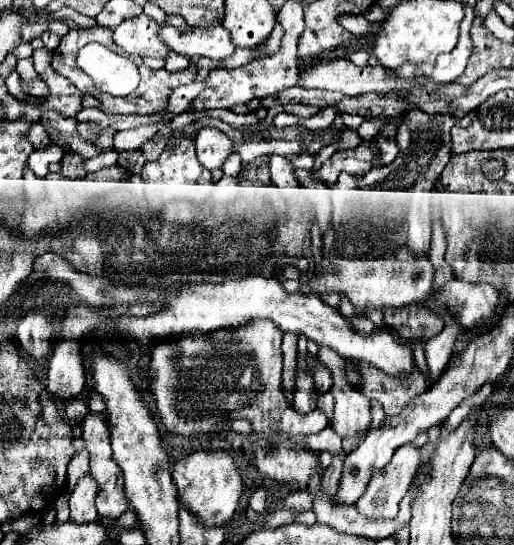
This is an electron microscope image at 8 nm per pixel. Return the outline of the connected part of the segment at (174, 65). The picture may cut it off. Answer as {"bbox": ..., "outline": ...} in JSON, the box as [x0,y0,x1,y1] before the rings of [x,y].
{"bbox":[164,51,190,71],"outline":[[[168,51],[168,55],[166,55],[164,61],[166,61],[166,69],[168,71],[180,71],[180,69],[186,69],[190,65],[188,59],[184,59],[182,55],[178,55],[174,51]]]}

